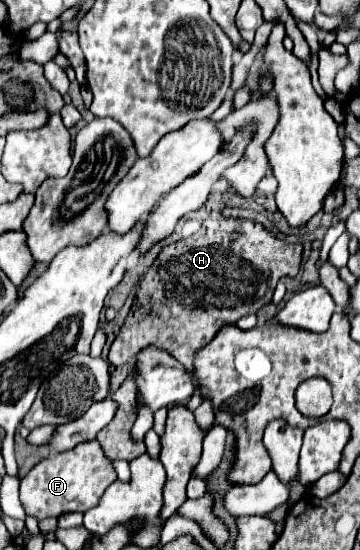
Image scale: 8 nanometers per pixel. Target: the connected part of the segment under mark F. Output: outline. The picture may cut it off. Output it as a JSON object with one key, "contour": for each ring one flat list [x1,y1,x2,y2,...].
{"contour":[[86,441,76,445,72,451,50,455,30,469,20,481,19,498,26,514,39,521,46,517,58,517,68,511,86,513,100,503,102,493,114,479,116,473,112,461,104,457,98,441]]}

